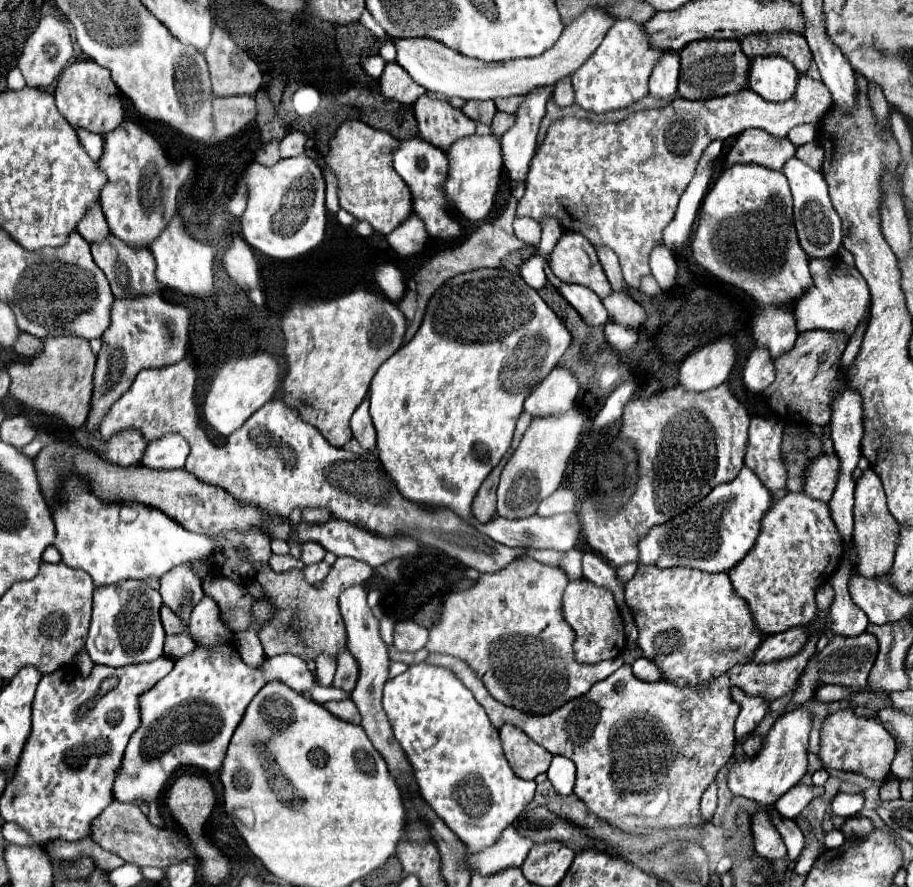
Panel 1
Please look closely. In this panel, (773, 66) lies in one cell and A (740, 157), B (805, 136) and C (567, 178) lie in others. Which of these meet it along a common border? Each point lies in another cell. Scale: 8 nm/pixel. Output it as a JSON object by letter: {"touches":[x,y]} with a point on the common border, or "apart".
{"A":"apart","B":"apart","C":{"touches":[776,101]}}

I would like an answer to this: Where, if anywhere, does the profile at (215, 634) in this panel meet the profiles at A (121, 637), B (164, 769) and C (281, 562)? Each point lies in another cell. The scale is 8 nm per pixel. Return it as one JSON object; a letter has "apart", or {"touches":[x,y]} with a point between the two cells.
{"A":"apart","B":{"touches":[215,645]},"C":"apart"}

